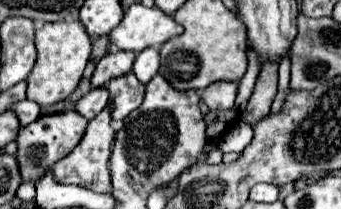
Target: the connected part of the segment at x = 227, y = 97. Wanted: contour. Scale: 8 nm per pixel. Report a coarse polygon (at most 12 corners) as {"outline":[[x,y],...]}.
{"outline":[[216,81],[204,89],[208,109],[232,109],[236,81]]}

